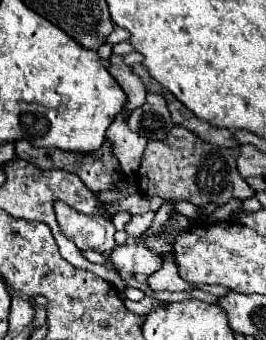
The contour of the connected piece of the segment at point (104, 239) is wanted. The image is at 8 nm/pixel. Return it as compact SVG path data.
M56 202L54 210L64 236L80 250L98 250L108 254L116 246L116 228L112 222L104 218L100 220L98 216L84 216L64 202Z

